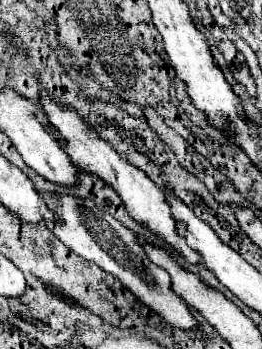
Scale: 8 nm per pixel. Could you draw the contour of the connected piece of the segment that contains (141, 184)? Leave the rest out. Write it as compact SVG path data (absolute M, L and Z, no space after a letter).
M41 94L41 104L43 104L43 112L49 116L49 122L57 128L59 134L63 134L65 138L65 146L67 146L67 154L71 154L71 160L75 162L75 166L83 172L89 172L93 176L97 176L99 180L103 180L109 188L113 188L119 198L125 204L125 210L129 212L129 216L139 222L141 226L145 226L149 232L157 234L159 238L163 238L163 242L167 242L173 250L177 250L187 262L191 264L203 264L203 258L197 250L193 250L187 240L177 232L177 220L173 218L171 206L165 198L165 192L155 186L141 170L135 170L135 166L131 166L129 162L123 162L123 158L119 158L119 154L115 154L115 150L111 150L111 146L107 146L107 142L95 138L95 132L83 122L83 118L71 110L71 108L63 108L55 102L49 102L47 94Z

